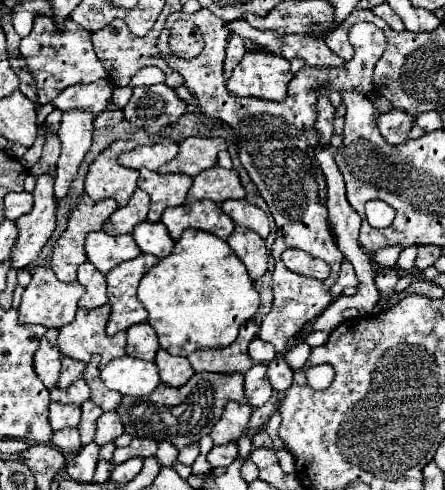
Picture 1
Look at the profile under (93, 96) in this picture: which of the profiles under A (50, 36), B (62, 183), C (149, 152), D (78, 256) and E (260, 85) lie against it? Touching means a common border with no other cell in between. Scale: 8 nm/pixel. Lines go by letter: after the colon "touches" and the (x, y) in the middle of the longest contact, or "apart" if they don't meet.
A: touches (74, 85)
B: touches (80, 109)
C: apart
D: apart
E: apart

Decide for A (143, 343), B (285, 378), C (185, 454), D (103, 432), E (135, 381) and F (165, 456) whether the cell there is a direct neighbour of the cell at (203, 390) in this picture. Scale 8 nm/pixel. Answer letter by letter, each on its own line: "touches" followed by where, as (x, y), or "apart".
A: apart
B: apart
C: touches (188, 444)
D: touches (120, 420)
E: touches (141, 395)
F: touches (170, 442)

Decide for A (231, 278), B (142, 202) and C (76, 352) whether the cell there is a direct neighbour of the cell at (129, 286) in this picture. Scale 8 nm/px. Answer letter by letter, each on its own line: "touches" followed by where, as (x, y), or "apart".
A: touches (137, 292)
B: apart
C: touches (106, 324)

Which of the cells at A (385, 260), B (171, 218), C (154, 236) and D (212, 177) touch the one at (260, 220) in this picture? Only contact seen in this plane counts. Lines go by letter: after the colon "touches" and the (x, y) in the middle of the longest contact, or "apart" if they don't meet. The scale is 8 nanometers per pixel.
A: apart
B: touches (227, 214)
C: apart
D: touches (232, 198)

